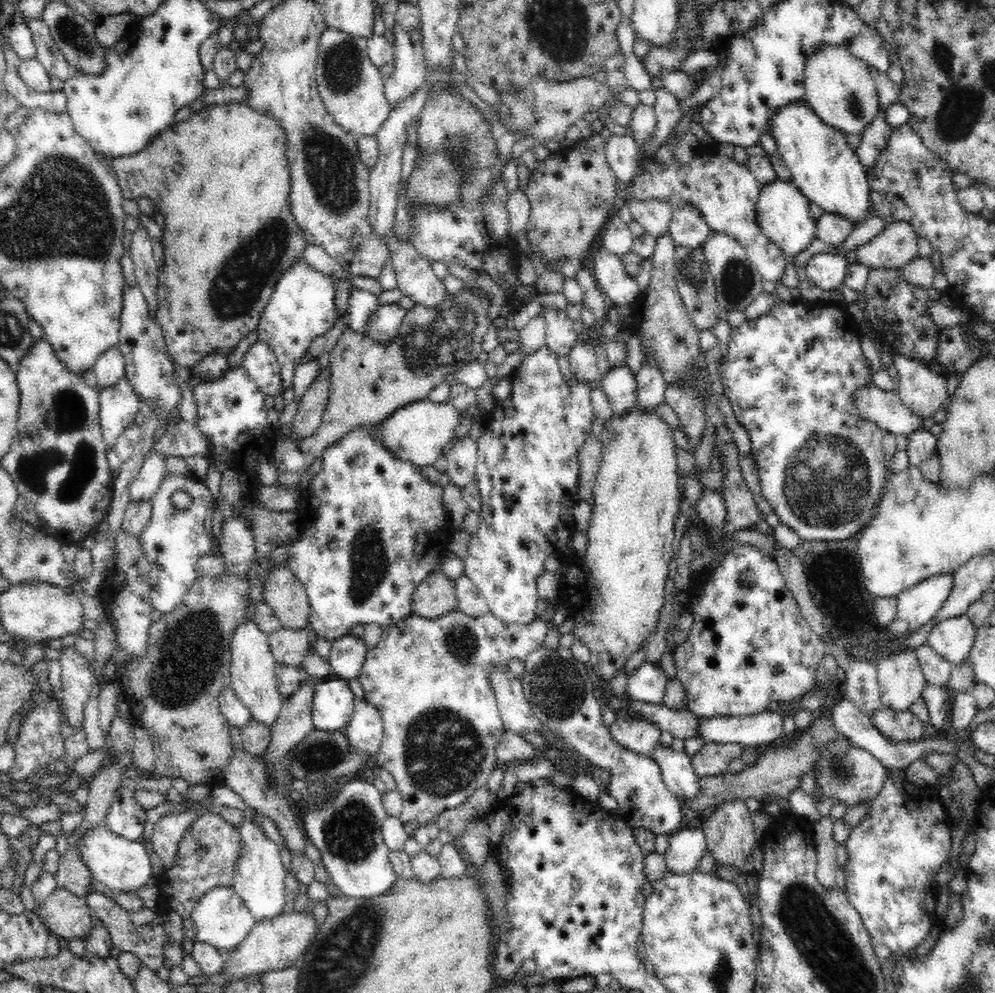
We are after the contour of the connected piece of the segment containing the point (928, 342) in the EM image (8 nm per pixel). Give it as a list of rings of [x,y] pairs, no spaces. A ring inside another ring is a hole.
[[[871,269],[863,291],[867,298],[865,314],[871,326],[881,332],[894,351],[927,365],[935,361],[939,329],[928,313],[928,290],[908,284],[900,269]]]

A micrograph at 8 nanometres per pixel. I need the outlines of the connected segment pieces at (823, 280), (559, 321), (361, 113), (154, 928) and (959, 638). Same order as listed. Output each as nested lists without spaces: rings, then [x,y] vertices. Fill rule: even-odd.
[[[817,253],[805,265],[807,280],[822,290],[839,288],[845,279],[849,262],[837,253]]]
[[[542,307],[540,314],[545,318],[546,345],[558,356],[569,356],[572,347],[577,343],[578,335],[572,327],[573,320],[565,309],[550,309]]]
[[[326,27],[319,40],[315,77],[321,99],[338,125],[345,128],[346,131],[354,133],[354,136],[375,136],[378,129],[388,118],[391,110],[390,103],[388,103],[388,99],[386,99],[384,92],[383,75],[377,67],[373,65],[369,58],[366,38],[356,37],[346,33],[346,31]]]
[[[98,891],[88,893],[85,897],[85,903],[91,910],[93,920],[104,924],[106,931],[111,936],[113,946],[120,949],[120,952],[132,952],[138,956],[142,965],[154,971],[164,967],[166,957],[163,954],[165,931],[162,927],[162,915],[145,907],[138,912],[128,912],[116,900],[108,898]]]
[[[964,613],[933,626],[924,643],[951,665],[958,666],[966,661],[976,633],[972,619]]]

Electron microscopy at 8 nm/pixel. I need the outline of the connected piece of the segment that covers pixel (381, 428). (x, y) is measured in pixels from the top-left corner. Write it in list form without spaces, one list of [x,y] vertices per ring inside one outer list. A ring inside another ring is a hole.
[[[428,398],[396,409],[392,416],[374,425],[378,443],[394,457],[416,467],[432,466],[441,456],[442,448],[454,440],[454,432],[465,415],[456,411],[450,402],[435,404]]]

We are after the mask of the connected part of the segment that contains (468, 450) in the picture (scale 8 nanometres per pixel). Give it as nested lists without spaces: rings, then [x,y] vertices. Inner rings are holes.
[[[469,436],[457,443],[446,455],[448,466],[446,473],[453,484],[462,488],[475,481],[477,464],[477,446],[469,442]]]

